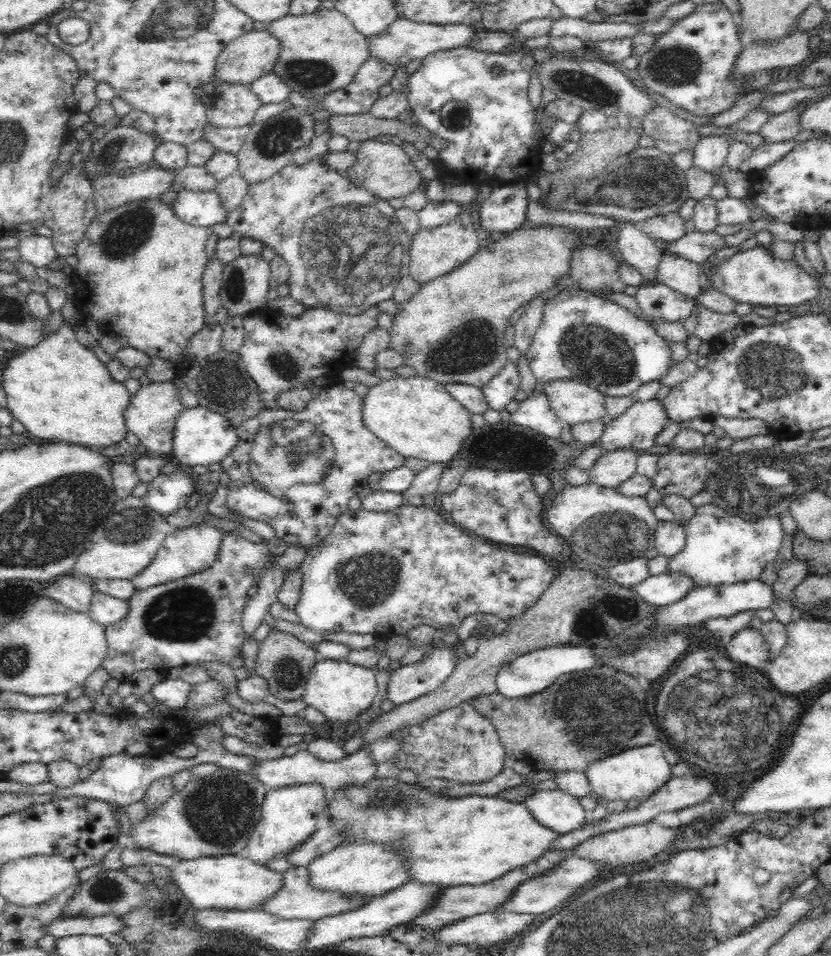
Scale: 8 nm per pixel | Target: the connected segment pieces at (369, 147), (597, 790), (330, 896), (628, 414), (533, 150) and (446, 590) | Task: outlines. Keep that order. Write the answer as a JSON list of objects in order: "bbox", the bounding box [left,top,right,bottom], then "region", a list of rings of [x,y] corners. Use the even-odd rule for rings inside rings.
[{"bbox":[344,140,422,201],"region":[[[376,140],[361,141],[356,152],[356,164],[344,174],[354,185],[360,186],[384,201],[396,200],[412,194],[422,178],[405,154],[401,143],[396,140],[384,144]]]},{"bbox":[584,743,672,802],"region":[[[648,743],[644,746],[634,747],[622,754],[616,754],[598,762],[590,762],[588,770],[584,772],[592,793],[599,794],[608,802],[610,800],[626,800],[631,798],[639,799],[642,802],[658,789],[662,788],[665,782],[672,777],[672,762],[670,758],[666,758],[666,750],[662,750],[662,746],[658,744]]]},{"bbox":[262,867,372,921],"region":[[[290,867],[283,872],[282,886],[275,892],[274,898],[270,898],[262,908],[264,912],[273,914],[284,920],[300,920],[308,919],[315,921],[325,916],[334,916],[342,914],[356,908],[362,908],[364,904],[368,904],[372,898],[370,897],[344,897],[343,894],[332,892],[330,890],[318,890],[309,883],[309,870],[307,867]]]},{"bbox":[597,398,670,452],"region":[[[656,398],[633,403],[624,414],[606,419],[606,428],[597,438],[603,452],[618,449],[634,449],[642,452],[654,446],[654,439],[670,423],[664,410],[663,400]]]},{"bbox":[408,47,543,185],"region":[[[456,47],[452,50],[439,50],[438,52],[429,54],[423,58],[421,66],[408,77],[409,93],[408,97],[408,114],[413,115],[416,124],[420,125],[424,130],[438,136],[440,140],[448,142],[448,148],[444,151],[439,148],[438,159],[434,161],[437,165],[437,173],[440,180],[446,177],[458,179],[463,184],[486,185],[486,184],[504,184],[516,181],[529,182],[533,181],[537,174],[541,171],[541,144],[543,138],[536,136],[536,114],[532,108],[530,99],[528,98],[529,78],[531,77],[531,68],[536,64],[532,55],[529,55],[526,49],[518,51],[503,51],[498,53],[488,52],[484,50],[476,50],[470,47]],[[499,68],[501,73],[496,75],[492,70]]]},{"bbox":[294,502,556,637],"region":[[[404,502],[398,508],[384,512],[372,512],[362,507],[356,510],[349,508],[341,514],[332,530],[328,532],[328,536],[319,545],[310,548],[303,558],[300,566],[301,595],[294,609],[301,620],[300,624],[318,633],[348,632],[349,634],[374,634],[388,637],[389,635],[406,635],[408,630],[420,626],[420,624],[432,626],[436,632],[450,628],[455,628],[457,631],[462,626],[464,618],[474,612],[492,614],[499,620],[507,621],[524,614],[525,610],[532,608],[538,602],[540,595],[552,584],[556,574],[556,566],[542,555],[534,552],[514,552],[514,550],[506,550],[506,548],[500,549],[495,543],[487,542],[482,537],[473,536],[460,526],[449,522],[441,511],[436,512],[424,504],[413,506]]]}]

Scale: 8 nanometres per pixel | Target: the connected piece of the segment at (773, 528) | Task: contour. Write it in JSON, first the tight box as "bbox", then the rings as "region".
{"bbox":[667,503,785,586],"region":[[[714,503],[695,507],[695,513],[689,521],[680,521],[686,535],[682,550],[673,557],[668,557],[667,572],[685,574],[693,578],[695,586],[718,586],[758,580],[766,564],[775,562],[782,546],[782,536],[785,534],[780,523],[780,515],[758,518],[756,521],[744,520],[740,516],[730,514]]]}

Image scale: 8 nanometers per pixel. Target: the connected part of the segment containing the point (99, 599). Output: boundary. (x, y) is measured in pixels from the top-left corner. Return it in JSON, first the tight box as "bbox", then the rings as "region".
{"bbox":[87,591,128,627],"region":[[[97,591],[92,595],[87,614],[102,627],[120,622],[128,614],[128,603],[109,594]]]}

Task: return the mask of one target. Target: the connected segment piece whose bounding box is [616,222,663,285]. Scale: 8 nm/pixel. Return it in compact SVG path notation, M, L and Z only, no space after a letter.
M627 222L618 228L616 246L624 262L642 274L644 285L660 284L657 268L663 252L654 242L638 223Z

